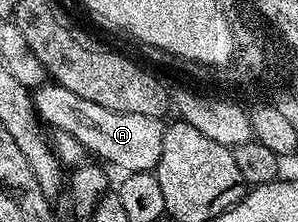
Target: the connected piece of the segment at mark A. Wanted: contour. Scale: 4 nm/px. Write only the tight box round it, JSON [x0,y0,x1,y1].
[33,81,163,173]

